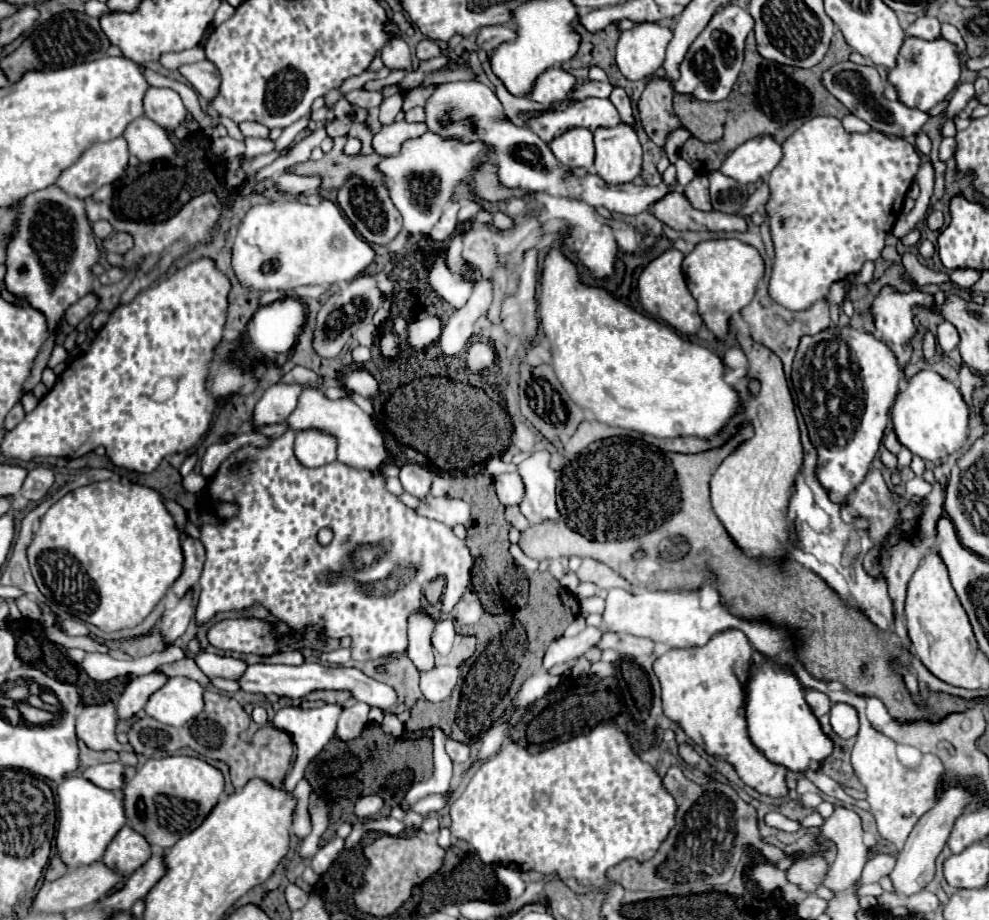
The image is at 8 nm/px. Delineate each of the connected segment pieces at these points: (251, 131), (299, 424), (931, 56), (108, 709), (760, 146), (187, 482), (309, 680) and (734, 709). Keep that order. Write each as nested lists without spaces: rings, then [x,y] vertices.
[[[245,121],[245,123],[239,123],[239,129],[241,129],[241,133],[245,137],[267,137],[269,135],[269,129],[265,125],[261,125],[261,123]]]
[[[305,387],[299,395],[297,409],[289,415],[287,425],[293,431],[307,431],[307,429],[317,429],[333,435],[337,439],[337,461],[355,467],[355,469],[369,469],[375,471],[379,469],[385,459],[387,451],[383,445],[381,431],[377,429],[375,421],[371,415],[367,415],[355,401],[351,399],[329,399],[323,391],[315,387]]]
[[[907,35],[899,51],[897,67],[893,67],[893,71],[887,71],[887,81],[895,87],[897,97],[905,107],[929,111],[955,89],[961,77],[961,69],[963,65],[961,65],[961,57],[955,43],[943,37],[925,41],[925,39],[913,39]]]
[[[113,703],[85,707],[77,717],[77,739],[81,739],[93,751],[119,751],[121,745],[115,737],[117,715]]]
[[[759,135],[731,151],[721,165],[721,173],[735,177],[739,183],[755,183],[781,161],[781,155],[781,143],[777,143],[771,135]]]
[[[192,471],[188,476],[184,477],[182,480],[183,487],[191,492],[191,493],[198,493],[204,490],[207,486],[207,479],[203,477],[201,474],[197,474]]]
[[[257,663],[257,665],[249,665],[247,671],[237,679],[241,691],[245,693],[251,693],[251,695],[281,695],[281,697],[289,697],[289,699],[301,699],[305,697],[307,693],[311,691],[317,691],[317,689],[343,689],[343,691],[349,691],[357,701],[365,701],[367,705],[371,707],[379,707],[383,711],[391,709],[391,705],[395,703],[397,695],[395,691],[381,683],[381,681],[375,681],[371,677],[367,677],[363,671],[355,669],[355,667],[327,667],[327,665],[321,665],[321,663],[305,663],[305,665],[299,665],[299,667],[293,667],[293,665],[265,665],[265,663]]]
[[[729,629],[719,631],[705,643],[705,647],[691,649],[671,649],[659,659],[655,659],[653,669],[661,683],[663,711],[665,715],[679,723],[681,729],[709,755],[729,761],[741,781],[759,793],[781,797],[787,793],[785,773],[787,769],[771,763],[749,739],[745,719],[741,719],[741,709],[745,705],[745,681],[751,665],[753,647],[745,639],[743,631]]]

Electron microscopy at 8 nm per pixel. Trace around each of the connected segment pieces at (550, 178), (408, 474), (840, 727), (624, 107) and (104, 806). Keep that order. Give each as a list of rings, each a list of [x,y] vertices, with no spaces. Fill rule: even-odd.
[[[475,81],[441,83],[425,105],[425,113],[427,113],[425,123],[427,123],[429,131],[437,131],[437,133],[447,135],[447,137],[457,135],[457,137],[463,137],[467,141],[469,139],[481,139],[487,145],[491,145],[495,151],[495,157],[491,161],[499,165],[499,179],[505,187],[521,187],[521,189],[527,189],[533,193],[549,193],[549,195],[557,195],[557,197],[571,197],[571,199],[579,199],[579,201],[585,201],[585,203],[595,205],[595,207],[603,205],[609,211],[627,213],[627,215],[647,211],[655,201],[659,201],[667,191],[671,191],[671,187],[667,187],[667,185],[657,185],[657,187],[643,185],[643,187],[639,187],[633,183],[621,183],[617,187],[609,187],[599,175],[575,177],[571,171],[563,171],[559,161],[553,157],[549,145],[539,135],[503,119],[501,111],[503,111],[503,107],[501,107],[499,99],[483,83],[475,83]],[[521,145],[535,145],[539,149],[537,163],[527,163],[517,155]]]
[[[403,465],[399,471],[399,481],[403,489],[415,497],[425,497],[431,487],[431,475],[421,465]]]
[[[833,703],[831,705],[831,725],[835,733],[839,733],[843,739],[855,737],[859,731],[859,713],[855,707],[847,703]]]
[[[613,87],[609,99],[613,101],[613,105],[617,107],[619,115],[621,115],[621,121],[627,123],[627,125],[633,125],[633,113],[631,113],[631,103],[629,103],[629,97],[625,93],[623,87]]]
[[[81,775],[67,777],[59,783],[59,825],[55,835],[55,847],[61,861],[67,867],[91,865],[93,861],[101,861],[107,845],[117,835],[117,831],[125,825],[123,803],[115,797],[113,791],[105,791]]]

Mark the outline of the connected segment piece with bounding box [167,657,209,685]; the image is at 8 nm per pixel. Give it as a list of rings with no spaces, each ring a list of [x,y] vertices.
[[[191,657],[167,665],[167,677],[177,677],[177,675],[183,675],[183,677],[195,679],[195,681],[199,681],[201,685],[209,685],[209,679],[201,673],[201,669],[193,663]]]

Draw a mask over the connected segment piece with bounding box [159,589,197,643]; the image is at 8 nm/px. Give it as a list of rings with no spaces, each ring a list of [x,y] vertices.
[[[189,589],[173,609],[167,609],[163,613],[163,619],[161,619],[161,625],[159,625],[159,631],[161,635],[165,637],[167,643],[175,643],[177,637],[181,637],[193,617],[193,611],[195,611],[195,589]]]

